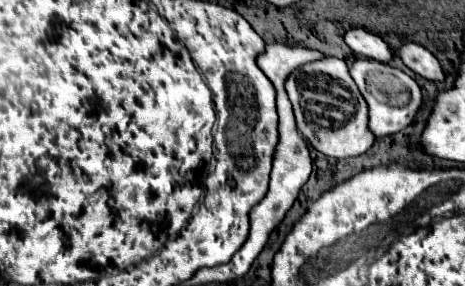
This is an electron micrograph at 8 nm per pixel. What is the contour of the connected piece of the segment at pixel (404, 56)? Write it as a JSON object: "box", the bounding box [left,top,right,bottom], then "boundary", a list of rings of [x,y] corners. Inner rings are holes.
{"box":[400,43,446,81],"boundary":[[[404,43],[400,49],[400,59],[418,75],[430,81],[444,81],[446,71],[440,61],[422,45],[418,43]]]}

